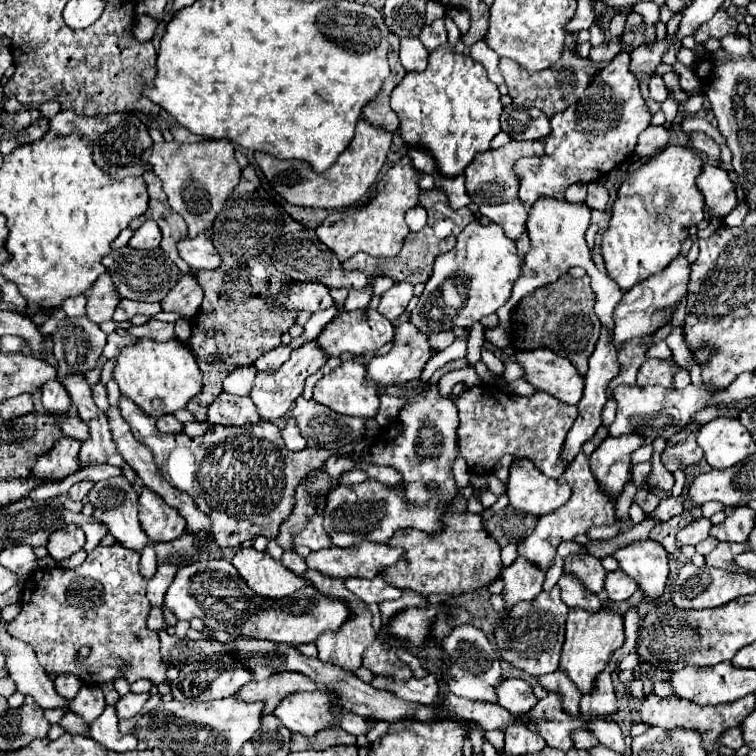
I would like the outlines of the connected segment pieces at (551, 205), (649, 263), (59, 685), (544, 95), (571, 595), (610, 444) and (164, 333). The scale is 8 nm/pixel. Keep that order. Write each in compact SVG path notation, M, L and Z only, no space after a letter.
M545 197L545 201L537 201L533 209L529 211L527 219L527 231L531 239L531 247L523 259L521 265L521 275L517 277L513 285L511 299L500 307L496 314L499 318L499 324L495 327L484 328L484 340L491 342L496 348L503 349L510 344L508 331L511 327L511 312L513 307L529 293L555 283L559 277L565 275L571 267L585 267L595 265L589 255L589 247L585 240L585 231L591 221L591 209L587 205L577 205L577 203L565 203L553 201L553 197Z
M669 145L621 183L611 207L609 227L603 233L601 253L607 275L623 291L663 271L665 265L677 257L681 243L689 237L689 227L705 217L703 197L695 183L701 169L703 161L693 147Z
M59 675L55 679L55 691L65 699L73 699L79 689L81 689L81 681L75 675Z
M569 33L565 37L565 47L563 47L561 59L555 65L551 65L549 69L545 69L541 73L527 73L513 59L501 59L499 71L505 77L505 83L509 87L509 95L515 105L537 107L551 119L555 113L565 111L569 105L573 105L581 97L581 93L587 89L587 85L591 83L591 79L595 75L595 65L589 59L579 57L577 33Z
M563 573L561 579L557 581L561 589L561 599L569 605L569 607L581 607L587 611L599 611L601 601L597 599L595 593L591 593L587 587L583 587L583 583L573 577L571 573Z
M627 433L621 437L607 437L591 455L591 469L597 477L601 489L619 497L621 489L629 481L631 471L631 453L643 445L645 437L639 433Z
M154 319L140 326L133 326L127 331L137 338L145 337L159 342L168 341L175 337L173 323Z

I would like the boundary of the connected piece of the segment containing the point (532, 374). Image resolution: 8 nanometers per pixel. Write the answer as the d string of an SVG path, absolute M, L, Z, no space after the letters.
M533 349L517 351L515 361L523 367L523 379L537 391L545 391L567 405L577 405L583 397L583 377L565 357L557 357L549 349Z

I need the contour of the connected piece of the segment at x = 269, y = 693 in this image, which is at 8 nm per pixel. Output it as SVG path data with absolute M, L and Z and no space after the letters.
M275 673L273 677L267 677L265 681L249 681L239 691L239 697L245 701L265 701L265 713L273 713L277 703L283 701L289 693L303 691L303 687L315 687L313 681L307 677L301 677L301 673Z

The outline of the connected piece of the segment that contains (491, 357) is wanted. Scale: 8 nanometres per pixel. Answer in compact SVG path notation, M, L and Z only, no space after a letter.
M481 350L481 360L486 364L493 375L503 377L504 365L503 361L493 352Z

